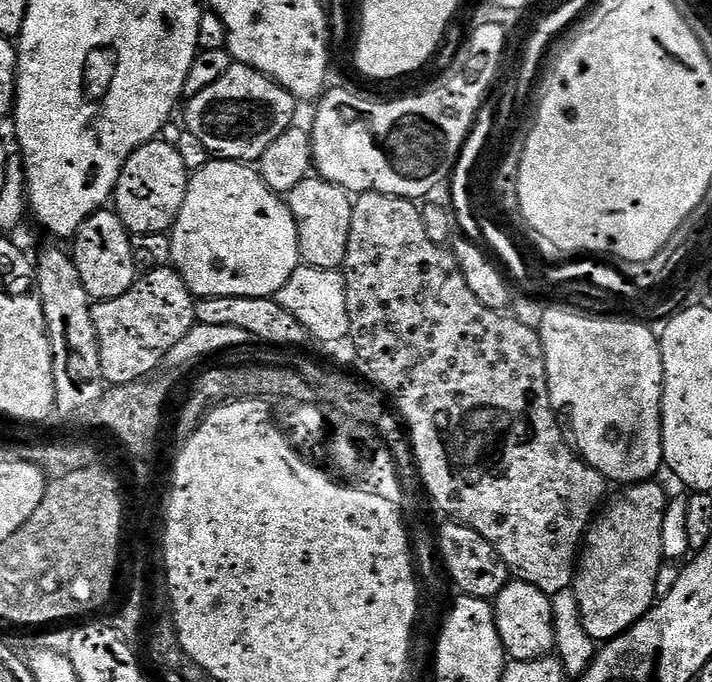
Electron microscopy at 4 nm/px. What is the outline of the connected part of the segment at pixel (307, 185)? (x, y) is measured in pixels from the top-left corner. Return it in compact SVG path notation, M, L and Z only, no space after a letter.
M309 174L305 180L298 182L292 192L287 193L286 203L292 211L292 217L298 230L300 259L309 268L343 269L346 258L346 246L350 242L350 222L352 221L353 197L345 188L339 188L329 180L323 180L318 174Z

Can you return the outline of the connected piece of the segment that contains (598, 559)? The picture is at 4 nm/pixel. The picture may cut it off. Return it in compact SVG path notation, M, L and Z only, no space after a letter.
M641 482L625 487L624 493L599 513L598 519L586 533L582 555L574 573L574 589L578 606L581 608L582 626L595 642L607 642L616 636L624 635L632 625L637 624L646 615L657 599L656 579L663 557L662 522L670 496L669 493L664 493L662 485L656 483Z

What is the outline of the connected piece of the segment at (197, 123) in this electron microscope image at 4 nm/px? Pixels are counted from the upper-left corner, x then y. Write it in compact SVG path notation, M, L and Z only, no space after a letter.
M233 63L232 68L226 70L222 78L218 78L218 82L206 86L202 94L191 97L187 103L188 109L184 112L184 120L188 123L185 124L187 132L194 134L208 148L209 153L237 162L259 162L262 154L266 154L270 147L270 142L274 142L274 138L278 138L278 134L282 134L287 128L293 127L295 120L292 119L295 118L298 107L296 97L275 80L271 80L257 68L237 63Z

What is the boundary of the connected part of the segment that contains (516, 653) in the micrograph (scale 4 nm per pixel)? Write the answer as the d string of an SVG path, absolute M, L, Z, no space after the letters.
M513 579L494 601L496 625L504 651L512 660L543 660L553 655L555 640L555 615L552 613L549 593L525 580Z

